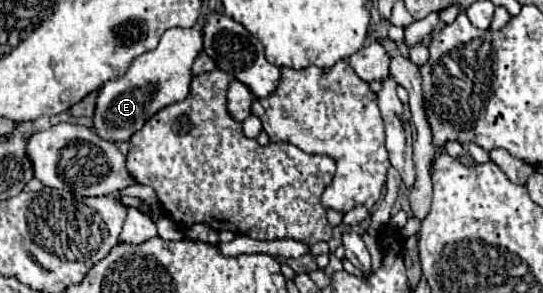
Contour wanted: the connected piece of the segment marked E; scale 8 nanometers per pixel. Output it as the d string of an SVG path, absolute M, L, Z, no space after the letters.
M195 27L167 29L153 51L147 51L141 57L133 59L123 77L105 83L99 89L97 109L93 117L97 135L115 143L127 141L159 109L183 101L189 93L193 79L191 67L201 51L203 51L203 33L199 29Z

